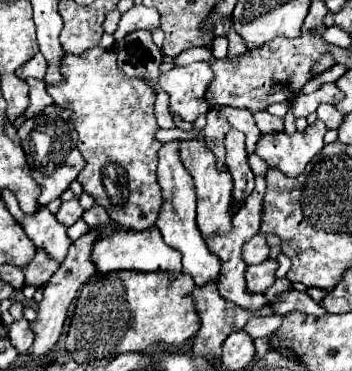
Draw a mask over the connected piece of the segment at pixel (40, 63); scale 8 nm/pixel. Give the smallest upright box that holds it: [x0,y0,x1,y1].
[17,53,47,79]

